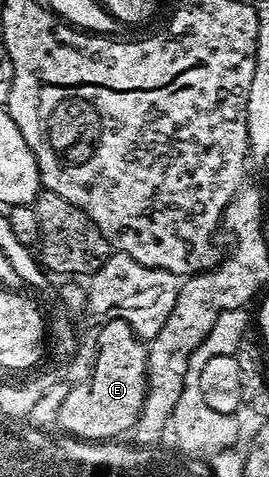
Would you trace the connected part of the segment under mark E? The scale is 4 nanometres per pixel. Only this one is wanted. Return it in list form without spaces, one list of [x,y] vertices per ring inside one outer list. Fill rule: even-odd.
[[[109,320],[102,330],[96,331],[97,359],[94,376],[88,387],[72,387],[62,407],[57,422],[66,435],[90,440],[113,440],[137,425],[137,415],[143,408],[147,379],[145,356],[147,346],[126,322]]]

